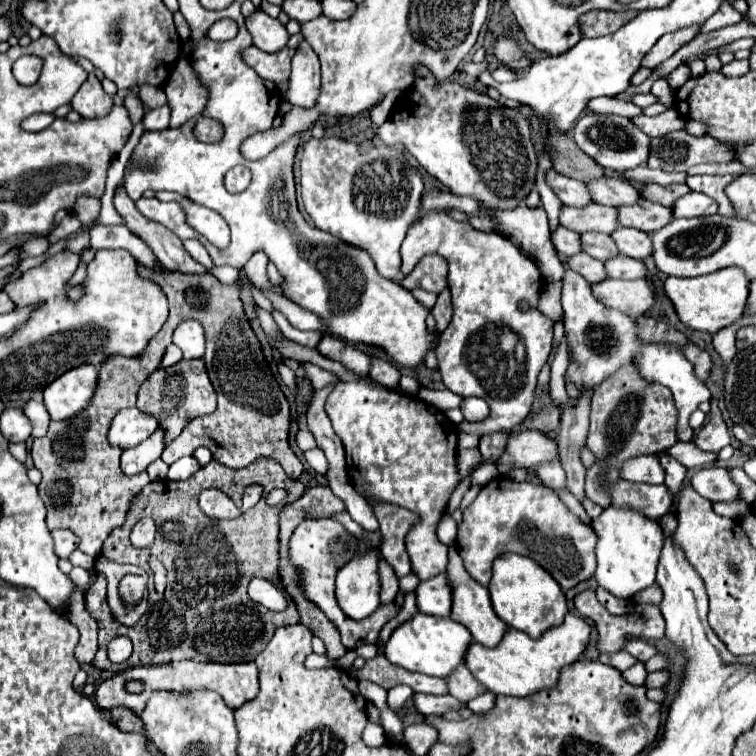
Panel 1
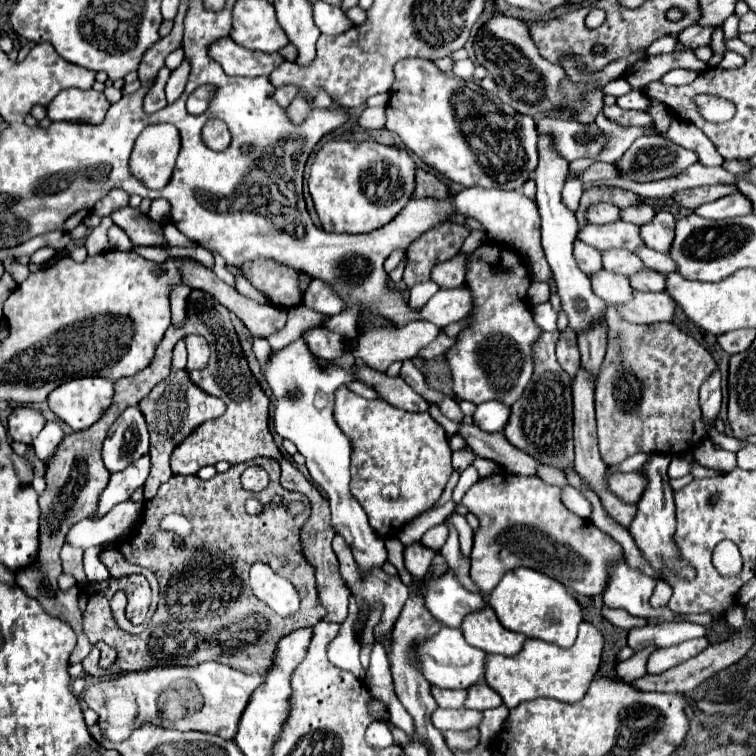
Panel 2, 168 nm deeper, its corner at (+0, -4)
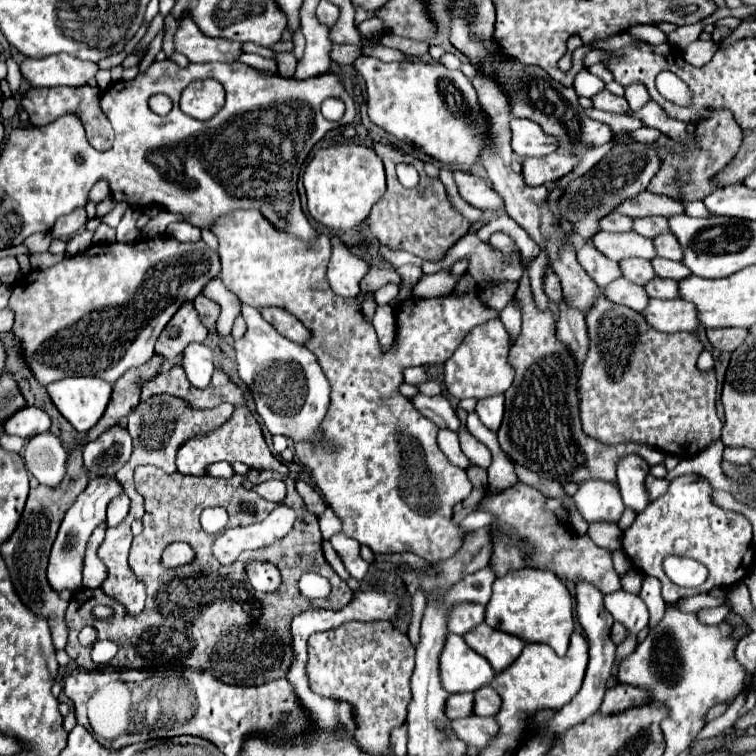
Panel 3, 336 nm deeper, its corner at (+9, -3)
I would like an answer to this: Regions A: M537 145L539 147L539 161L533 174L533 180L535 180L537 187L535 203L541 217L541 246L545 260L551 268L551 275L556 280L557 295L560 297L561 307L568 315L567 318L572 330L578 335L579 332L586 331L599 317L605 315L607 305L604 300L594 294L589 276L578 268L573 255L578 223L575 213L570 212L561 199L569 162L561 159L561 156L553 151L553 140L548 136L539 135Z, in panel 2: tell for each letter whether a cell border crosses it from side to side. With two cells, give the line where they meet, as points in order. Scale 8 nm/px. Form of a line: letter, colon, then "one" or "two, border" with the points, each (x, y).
A: one

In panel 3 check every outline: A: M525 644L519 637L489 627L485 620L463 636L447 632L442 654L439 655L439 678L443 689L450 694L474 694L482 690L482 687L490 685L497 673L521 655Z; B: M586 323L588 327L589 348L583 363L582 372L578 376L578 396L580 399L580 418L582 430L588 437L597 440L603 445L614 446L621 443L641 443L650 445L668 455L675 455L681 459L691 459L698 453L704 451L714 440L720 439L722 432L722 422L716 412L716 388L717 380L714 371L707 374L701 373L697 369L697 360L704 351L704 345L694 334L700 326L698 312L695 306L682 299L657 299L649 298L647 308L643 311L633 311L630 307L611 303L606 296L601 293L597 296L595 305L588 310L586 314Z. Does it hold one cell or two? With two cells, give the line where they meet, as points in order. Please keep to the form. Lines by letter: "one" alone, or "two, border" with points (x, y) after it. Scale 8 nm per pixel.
A: two, border (463, 636), (462, 639), (478, 652), (496, 673)
B: two, border (640, 312), (642, 317), (658, 330), (664, 332), (682, 330), (693, 332)

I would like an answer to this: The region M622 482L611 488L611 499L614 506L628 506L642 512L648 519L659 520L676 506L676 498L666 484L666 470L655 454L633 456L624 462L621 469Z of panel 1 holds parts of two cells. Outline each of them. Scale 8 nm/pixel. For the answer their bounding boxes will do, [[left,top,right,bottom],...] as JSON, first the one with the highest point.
[[621,454,666,484],[611,480,676,520]]

